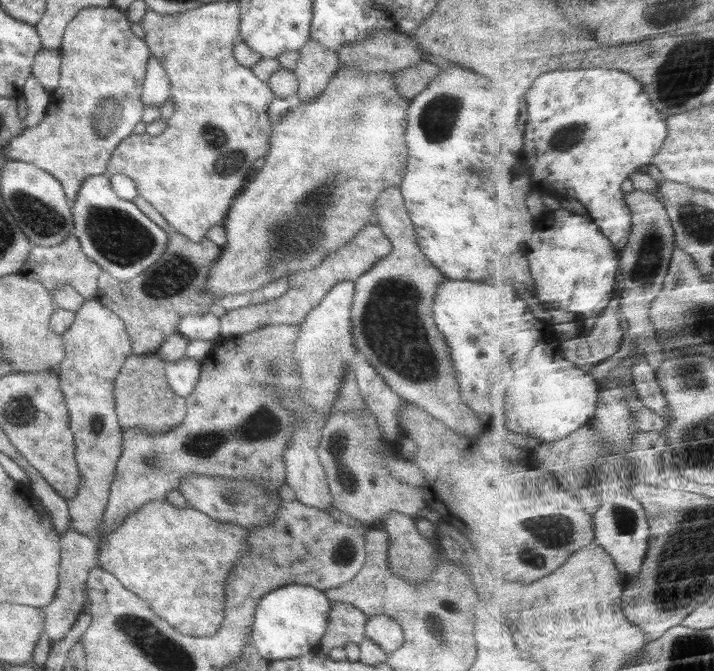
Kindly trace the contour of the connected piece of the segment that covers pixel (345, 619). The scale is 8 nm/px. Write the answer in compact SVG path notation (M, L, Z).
M331 599L330 604L326 632L315 650L325 655L334 648L346 646L349 642L360 645L365 637L365 626L369 619L359 608L351 604Z

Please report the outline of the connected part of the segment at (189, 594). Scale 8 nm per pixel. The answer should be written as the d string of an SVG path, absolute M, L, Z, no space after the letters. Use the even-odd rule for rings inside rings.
M162 500L132 513L99 542L98 566L110 572L124 588L148 600L148 606L182 634L212 636L223 623L226 579L247 550L247 538L246 527L214 520L192 507L176 508Z

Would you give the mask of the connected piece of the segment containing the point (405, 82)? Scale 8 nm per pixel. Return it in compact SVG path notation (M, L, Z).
M419 61L414 66L392 72L395 76L396 92L410 101L414 96L420 95L420 92L439 76L440 71L441 67L434 63Z

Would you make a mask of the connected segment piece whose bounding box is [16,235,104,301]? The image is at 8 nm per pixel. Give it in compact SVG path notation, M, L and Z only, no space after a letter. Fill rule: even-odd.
M70 235L56 246L44 247L32 244L28 260L16 273L22 273L29 279L40 281L51 296L53 296L54 289L59 289L64 283L69 284L87 301L88 299L96 298L97 290L99 289L98 278L103 271L103 268L100 268L98 264L92 262L84 254L78 238Z

